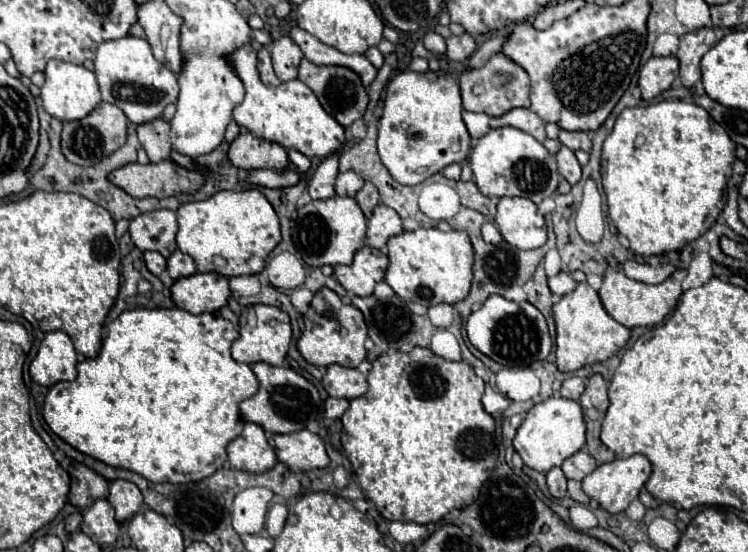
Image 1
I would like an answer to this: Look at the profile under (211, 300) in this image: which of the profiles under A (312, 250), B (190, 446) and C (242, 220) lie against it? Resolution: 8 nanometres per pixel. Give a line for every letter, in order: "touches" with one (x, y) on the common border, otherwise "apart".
A: apart
B: touches (193, 313)
C: touches (213, 271)

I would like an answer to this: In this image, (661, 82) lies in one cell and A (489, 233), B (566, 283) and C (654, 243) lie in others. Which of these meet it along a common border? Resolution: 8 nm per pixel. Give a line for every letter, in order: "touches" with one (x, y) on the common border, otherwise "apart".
A: apart
B: apart
C: touches (654, 99)

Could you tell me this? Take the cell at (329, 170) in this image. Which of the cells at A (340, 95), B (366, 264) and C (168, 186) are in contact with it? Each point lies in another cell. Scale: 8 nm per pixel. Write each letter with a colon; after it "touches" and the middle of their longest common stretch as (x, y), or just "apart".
A: apart
B: apart
C: apart

